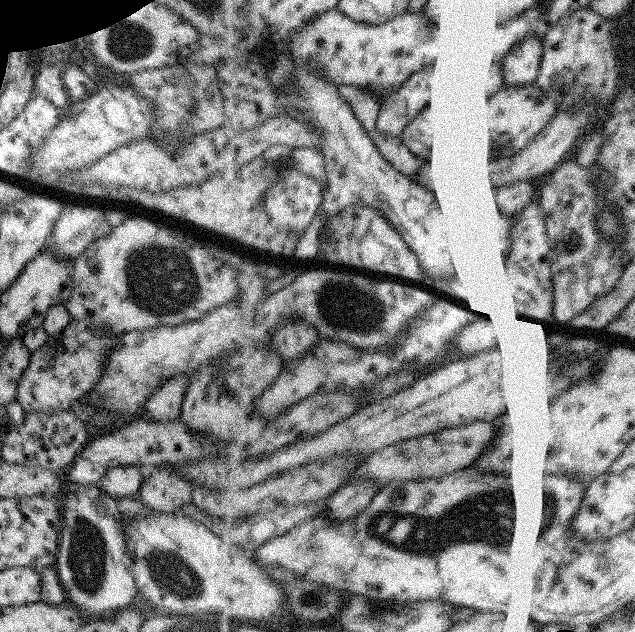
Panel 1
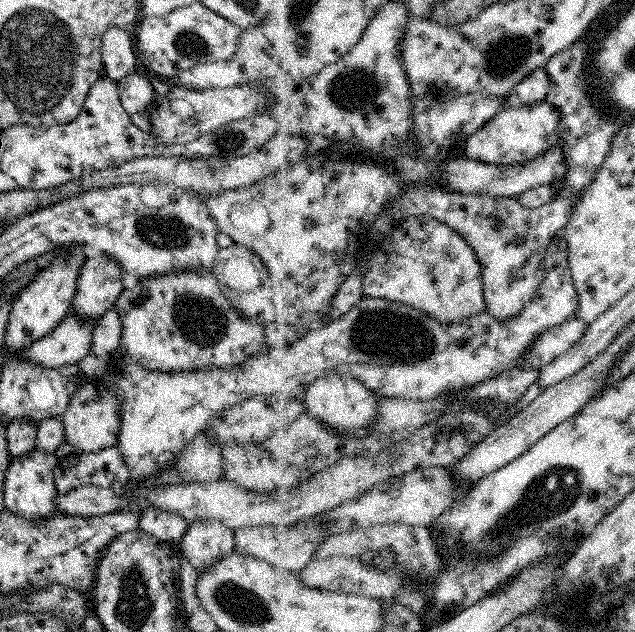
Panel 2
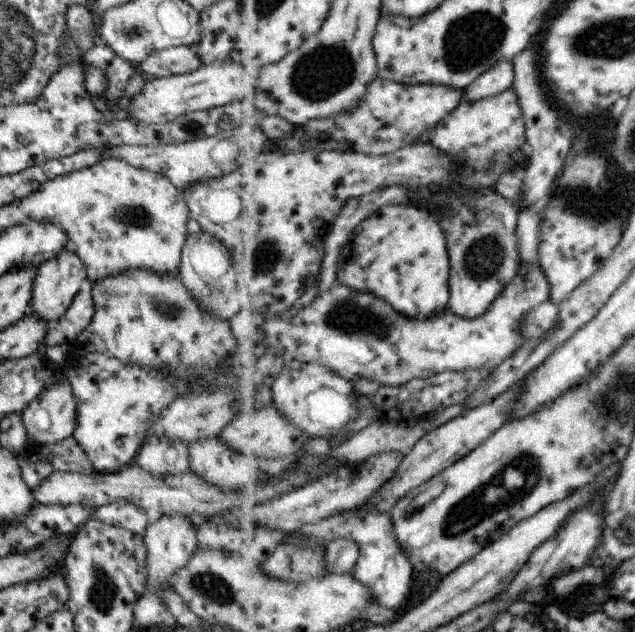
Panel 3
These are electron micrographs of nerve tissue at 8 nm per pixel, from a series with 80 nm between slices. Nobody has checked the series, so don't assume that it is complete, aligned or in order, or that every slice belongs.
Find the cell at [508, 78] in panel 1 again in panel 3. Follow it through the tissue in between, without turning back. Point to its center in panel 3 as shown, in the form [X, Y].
[500, 79]

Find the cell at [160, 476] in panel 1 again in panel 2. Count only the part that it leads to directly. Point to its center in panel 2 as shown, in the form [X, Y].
[207, 542]

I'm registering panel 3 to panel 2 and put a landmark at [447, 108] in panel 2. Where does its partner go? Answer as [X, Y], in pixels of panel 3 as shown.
[413, 92]

